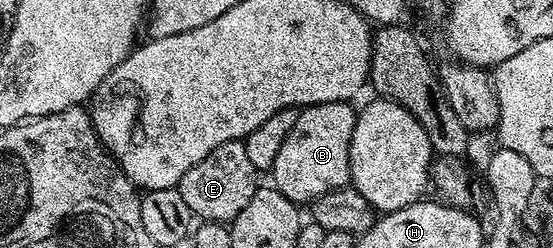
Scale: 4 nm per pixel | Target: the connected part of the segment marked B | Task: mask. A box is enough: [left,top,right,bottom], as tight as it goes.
[271,102,357,204]

